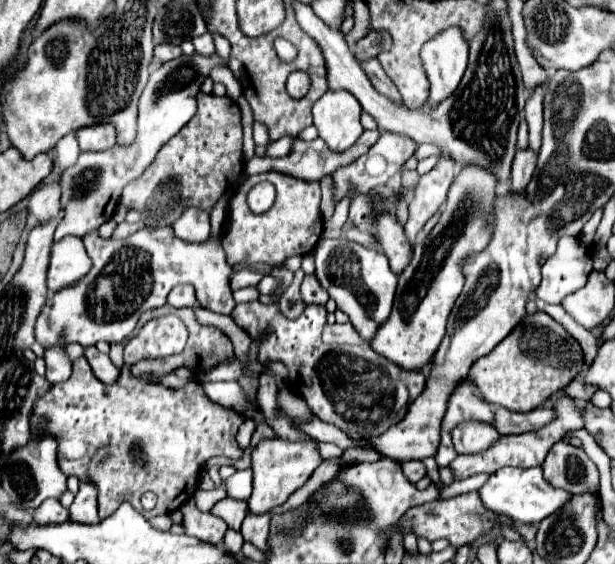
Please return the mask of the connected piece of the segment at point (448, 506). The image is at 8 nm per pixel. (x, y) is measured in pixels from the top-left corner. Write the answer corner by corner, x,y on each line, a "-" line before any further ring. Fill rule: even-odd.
468,492
468,494
460,494
456,498
450,500
436,500
436,502
428,502
428,504
420,504
410,508
390,530
384,530
382,534
386,536
386,540
390,540
394,534
414,534
416,538
426,538
428,542
434,542
438,538
448,538
456,548
474,542
480,534
488,532
490,528
496,526
494,518
500,518
508,524
512,524
512,520
506,520
504,516
496,516
488,510
484,510
478,492

